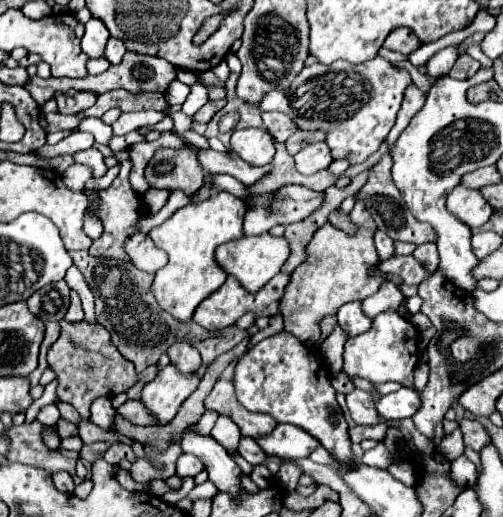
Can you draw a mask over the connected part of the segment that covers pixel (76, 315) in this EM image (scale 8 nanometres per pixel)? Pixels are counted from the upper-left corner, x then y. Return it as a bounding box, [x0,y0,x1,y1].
[65,291,83,321]

